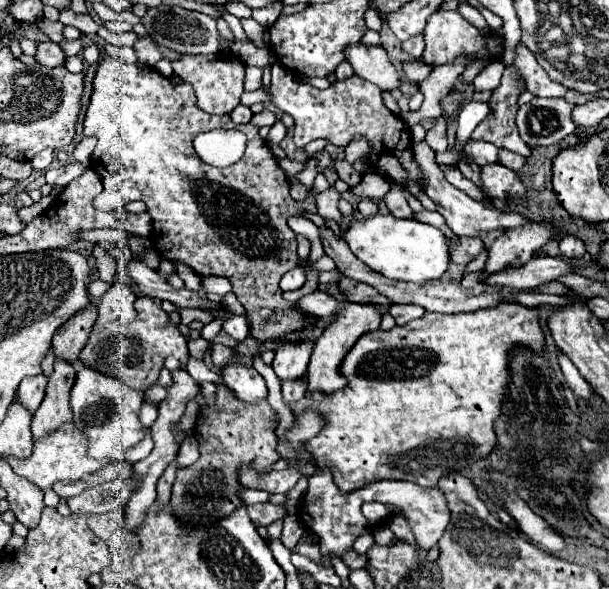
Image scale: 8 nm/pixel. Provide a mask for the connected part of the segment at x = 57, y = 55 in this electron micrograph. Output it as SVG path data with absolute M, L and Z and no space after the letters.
M39 42L37 44L37 52L35 52L35 60L39 62L39 64L43 64L43 66L51 66L51 68L55 68L55 66L63 66L63 62L65 62L65 52L61 50L61 46L59 44L55 44L55 42Z

